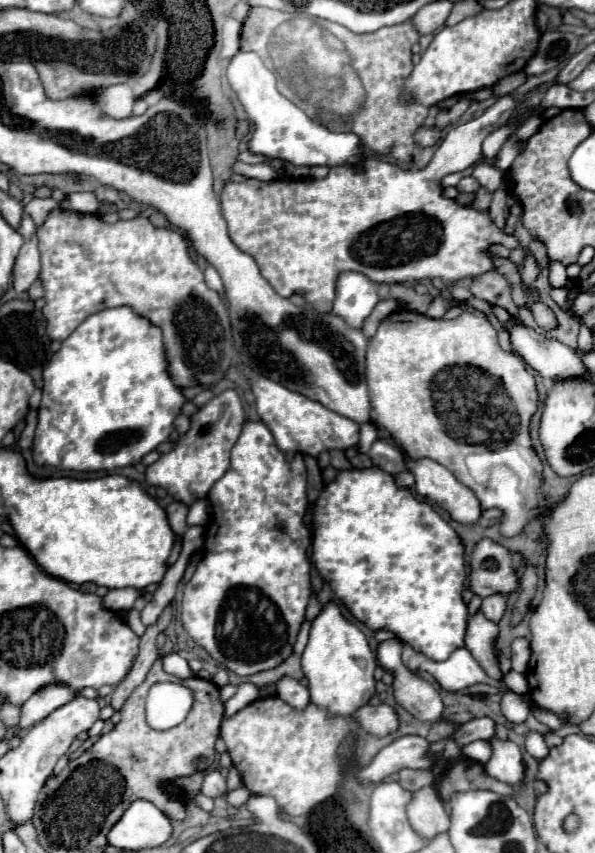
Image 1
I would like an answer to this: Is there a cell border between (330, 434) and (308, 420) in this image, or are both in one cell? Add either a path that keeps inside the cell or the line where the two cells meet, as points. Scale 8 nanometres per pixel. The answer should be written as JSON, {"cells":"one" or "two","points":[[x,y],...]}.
{"cells":"one","points":[[320,424]]}

